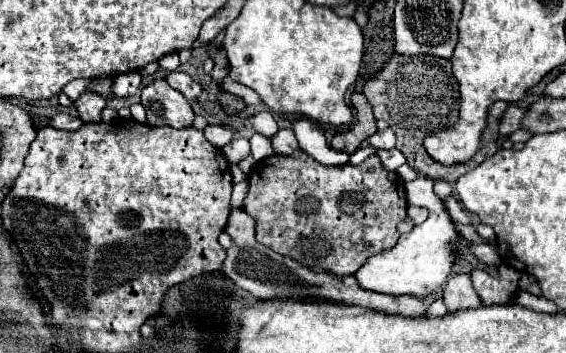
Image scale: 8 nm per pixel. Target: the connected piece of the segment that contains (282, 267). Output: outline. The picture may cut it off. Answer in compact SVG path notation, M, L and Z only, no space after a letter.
M234 208L226 232L232 238L232 246L226 250L226 260L222 266L222 272L226 278L230 278L238 288L248 290L260 300L266 298L302 298L302 300L312 300L312 298L326 298L326 300L342 300L346 304L358 304L364 308L372 310L382 310L390 314L406 314L406 316L418 316L424 314L426 306L422 298L414 296L388 296L388 294L378 294L378 292L366 292L358 286L354 276L336 276L328 270L316 268L316 266L304 266L288 256L280 256L274 250L268 250L266 246L258 244L254 238L254 220L244 212Z

